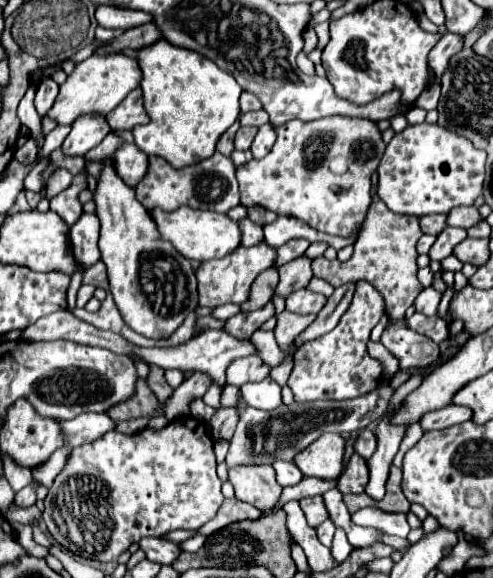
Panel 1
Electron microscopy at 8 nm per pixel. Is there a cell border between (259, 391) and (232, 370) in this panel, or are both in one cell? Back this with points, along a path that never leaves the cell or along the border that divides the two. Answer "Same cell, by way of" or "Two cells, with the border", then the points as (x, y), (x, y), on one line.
Two cells, with the border (239, 387), (242, 387), (244, 384), (247, 384), (248, 382), (254, 383), (262, 381), (264, 378), (266, 378), (266, 376), (270, 375)

